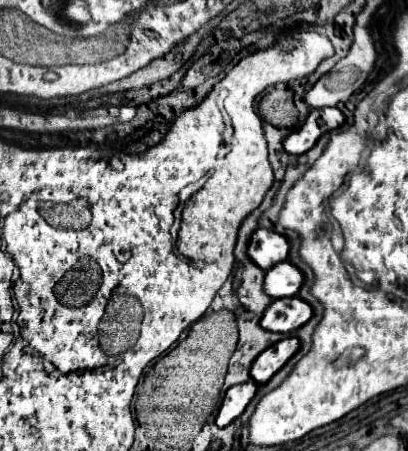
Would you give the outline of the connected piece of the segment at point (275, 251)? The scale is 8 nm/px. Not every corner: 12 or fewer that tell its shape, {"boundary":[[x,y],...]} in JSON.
{"boundary":[[255,229],[249,259],[263,271],[285,261],[289,241],[267,229]]}

